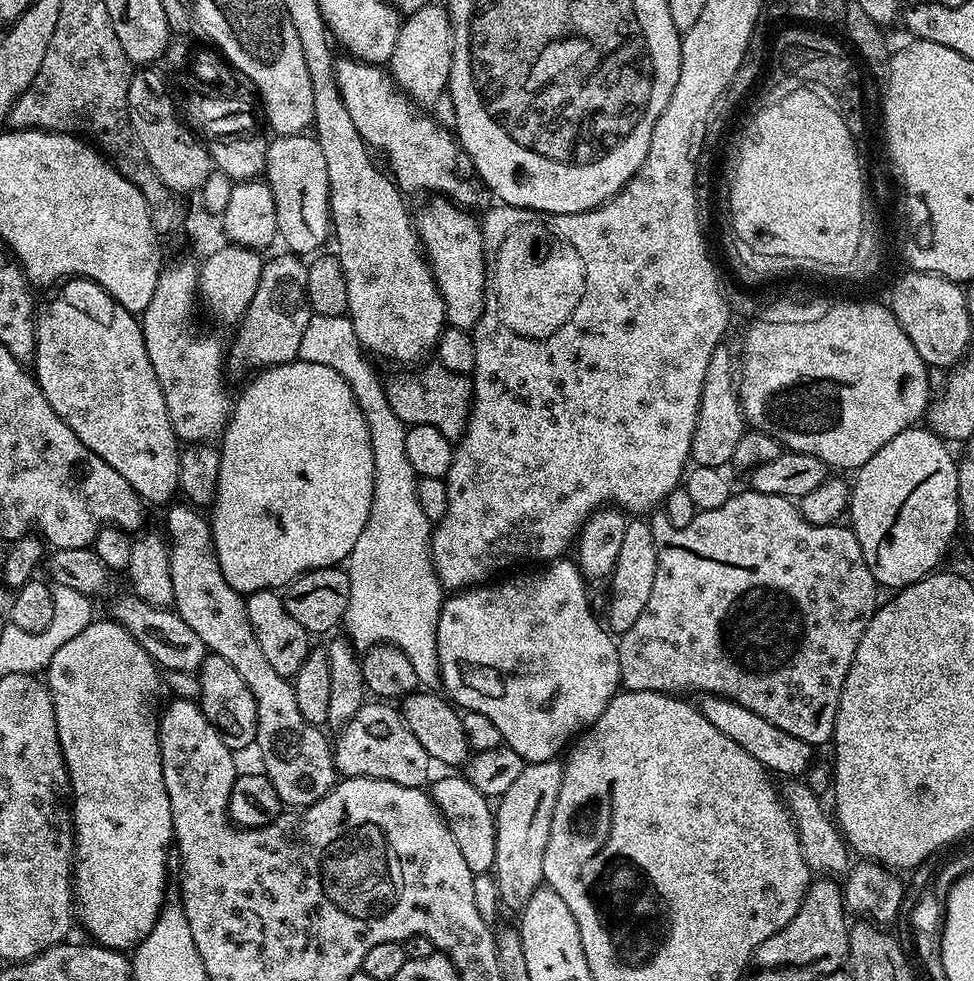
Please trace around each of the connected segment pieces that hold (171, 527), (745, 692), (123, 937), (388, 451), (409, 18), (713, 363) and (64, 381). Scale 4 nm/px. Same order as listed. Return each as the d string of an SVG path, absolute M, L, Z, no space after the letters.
M179 503L167 509L165 530L174 585L174 610L213 655L224 658L238 671L254 694L258 710L254 744L260 747L260 760L264 763L262 771L270 778L274 790L278 790L281 805L292 810L308 808L338 782L336 764L332 761L332 744L317 725L302 718L291 681L278 674L267 661L250 626L245 597L222 575L213 549L209 521L203 519L195 507Z
M745 490L745 492L737 491L728 499L726 506L718 506L718 510L706 510L705 512L697 511L694 522L690 522L690 526L675 528L670 524L668 515L656 515L653 515L650 520L652 533L654 534L654 542L656 543L656 557L658 558L658 566L654 574L654 586L650 589L650 598L646 602L646 606L642 609L642 614L638 618L638 622L634 622L634 626L630 626L630 630L626 630L619 637L618 666L620 667L621 685L630 692L666 692L669 694L688 694L684 692L696 692L695 694L724 696L728 700L736 700L742 706L754 710L754 714L762 714L762 718L766 718L766 722L774 722L774 726L786 730L786 734L794 734L794 738L802 738L802 742L813 746L819 746L819 744L826 742L829 743L829 741L832 740L832 732L836 729L838 706L842 698L842 686L846 682L846 674L854 662L854 654L858 650L858 642L862 642L862 634L866 630L866 626L870 626L870 618L874 618L878 607L878 599L876 600L878 585L876 579L874 578L874 574L870 574L870 566L866 566L866 558L862 558L862 546L858 546L858 538L852 532L851 527L844 525L843 528L843 523L840 522L827 524L826 526L814 526L810 522L806 522L806 518L802 518L799 507L797 507L789 497L776 496L773 492L770 494L762 494L761 492L751 490Z
M111 618L93 619L82 634L70 638L66 646L58 649L58 654L50 658L46 669L46 683L48 693L54 706L54 722L58 726L58 742L64 755L64 764L68 767L68 786L70 789L70 807L72 809L72 827L74 829L74 859L72 861L72 895L74 897L74 916L89 932L91 939L104 948L117 950L132 950L141 944L154 930L154 922L160 916L160 909L164 907L164 879L168 876L168 848L173 847L172 811L170 798L166 794L166 782L162 778L162 750L160 749L160 718L156 699L160 696L160 676L158 665L138 646L135 638L122 625Z
M313 315L306 326L306 334L302 334L302 346L299 359L314 362L323 368L338 370L342 378L354 390L354 398L366 418L366 426L370 430L370 442L374 450L374 498L372 513L358 534L358 542L354 542L354 550L346 561L349 578L349 604L342 621L343 631L352 647L357 650L373 648L375 644L393 644L406 658L410 658L410 666L414 666L417 681L425 689L436 690L441 687L440 663L436 649L436 631L440 608L446 599L445 589L436 576L436 568L432 564L432 529L433 521L422 514L422 506L418 500L416 485L418 477L414 466L410 466L410 458L406 456L406 434L408 428L390 410L390 402L384 393L382 380L376 377L374 369L368 365L369 357L358 342L358 334L354 334L354 326L347 315L317 316Z
M429 2L422 10L414 10L403 17L398 34L398 43L394 45L394 54L388 59L387 71L396 81L401 92L409 100L420 106L431 106L448 87L450 66L452 65L452 23L448 17L447 7L443 3Z
M727 346L716 348L710 358L710 366L706 366L706 382L702 382L702 398L692 439L691 459L699 467L723 469L731 465L734 446L738 446L738 438L745 434L746 421L740 408L738 384L734 379L737 372L738 364L734 356L732 360L731 350Z
M68 278L56 290L56 296L50 297L41 308L39 305L34 312L36 383L40 385L42 394L46 394L46 402L54 406L54 414L58 414L58 418L62 418L62 422L78 434L82 446L94 450L102 462L114 466L114 470L130 482L145 505L167 505L172 500L171 496L177 495L180 486L178 462L181 445L167 414L162 386L147 356L141 321L120 305L101 284L92 280Z

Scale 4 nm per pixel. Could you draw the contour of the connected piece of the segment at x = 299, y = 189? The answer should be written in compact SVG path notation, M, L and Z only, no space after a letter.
M315 135L276 136L269 139L263 175L274 194L278 236L282 244L284 240L288 247L285 249L301 258L319 253L323 249L320 247L330 240L332 212L328 208L326 158L322 155L322 146L318 146Z

